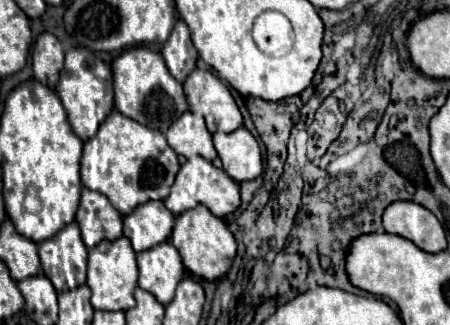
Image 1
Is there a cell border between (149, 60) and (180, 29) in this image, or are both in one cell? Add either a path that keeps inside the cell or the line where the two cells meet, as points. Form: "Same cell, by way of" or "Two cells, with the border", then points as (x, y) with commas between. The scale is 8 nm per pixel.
Two cells, with the border (159, 49), (161, 52), (161, 56), (164, 58), (166, 67), (168, 67), (168, 71), (172, 74), (172, 77), (175, 77), (179, 82), (183, 82)

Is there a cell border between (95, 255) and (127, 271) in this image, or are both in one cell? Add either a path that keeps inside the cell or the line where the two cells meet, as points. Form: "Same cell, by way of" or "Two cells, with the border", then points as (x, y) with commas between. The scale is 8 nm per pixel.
Same cell, by way of (122, 269)

